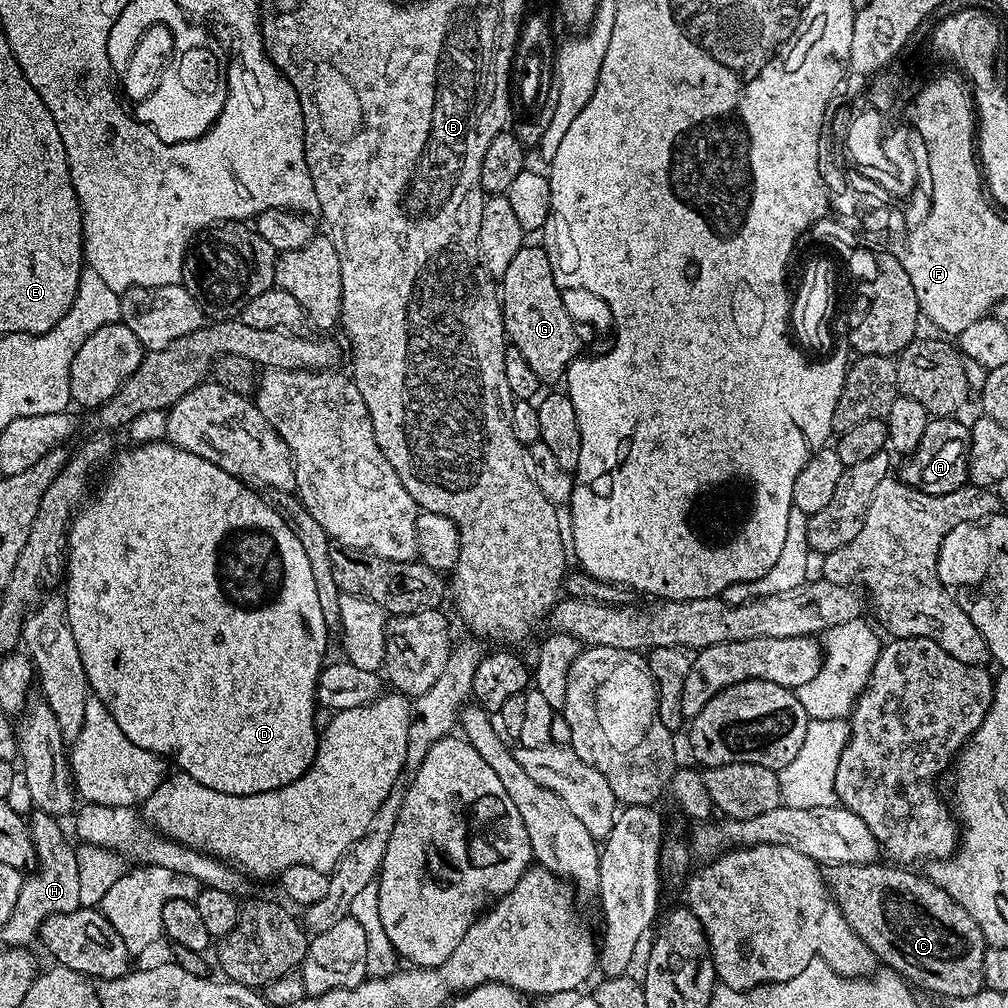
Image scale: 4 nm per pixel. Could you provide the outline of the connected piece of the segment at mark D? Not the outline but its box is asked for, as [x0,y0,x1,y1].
[62,440,330,796]

